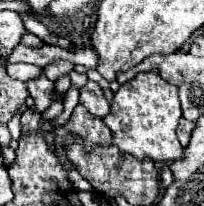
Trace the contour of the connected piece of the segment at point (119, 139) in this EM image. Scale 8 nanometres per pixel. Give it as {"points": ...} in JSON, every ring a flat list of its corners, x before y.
{"points":[[157,70,141,72,133,80,125,82,113,96,111,114,103,122,113,128,113,144,127,154,143,160,149,158,155,164,171,164,183,158,183,148,177,140,177,124,181,120,181,102,177,86,163,80]]}

